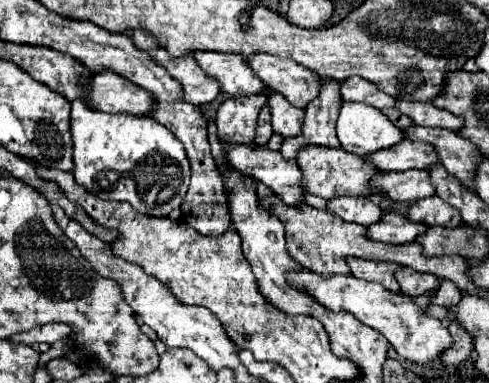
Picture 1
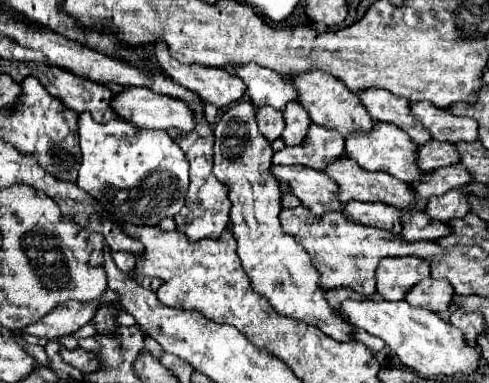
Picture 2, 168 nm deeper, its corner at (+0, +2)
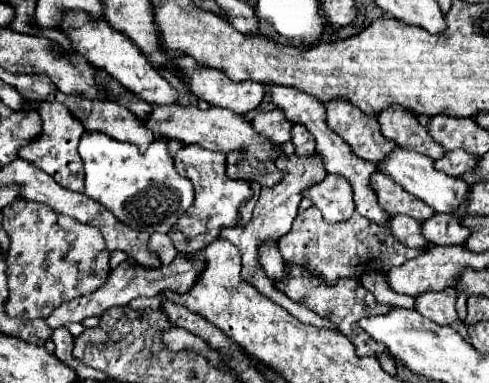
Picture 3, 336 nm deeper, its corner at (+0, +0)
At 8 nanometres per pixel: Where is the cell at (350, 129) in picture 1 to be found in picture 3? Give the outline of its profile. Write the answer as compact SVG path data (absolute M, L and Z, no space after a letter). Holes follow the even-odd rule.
M394 148L386 160L380 160L376 164L376 170L390 176L394 182L398 182L406 192L418 196L422 202L426 202L428 206L432 206L436 212L452 212L462 200L464 200L464 194L468 192L468 184L462 182L460 178L452 178L452 176L446 176L444 172L438 172L434 170L432 166L434 160L430 160L428 156L424 154L418 154L418 152L410 152L410 150L404 150L404 148Z

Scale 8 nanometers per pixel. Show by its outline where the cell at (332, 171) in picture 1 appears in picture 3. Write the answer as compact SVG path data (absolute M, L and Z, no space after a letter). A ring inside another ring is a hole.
M374 172L370 186L376 192L378 204L388 214L406 214L416 218L418 222L424 222L434 214L434 210L428 204L406 192L400 184L396 184L390 176L384 176L382 172Z

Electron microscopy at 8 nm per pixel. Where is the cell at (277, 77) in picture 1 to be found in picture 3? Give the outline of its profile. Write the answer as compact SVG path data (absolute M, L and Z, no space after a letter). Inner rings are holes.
M348 100L326 102L326 122L352 146L356 156L368 162L380 162L392 148L392 142L382 136L376 116L366 116Z

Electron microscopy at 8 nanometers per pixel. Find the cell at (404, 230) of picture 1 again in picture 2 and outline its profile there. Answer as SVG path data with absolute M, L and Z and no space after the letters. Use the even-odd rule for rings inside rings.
M404 212L402 214L402 238L406 242L416 240L438 240L448 236L452 230L446 222L432 220L426 212Z

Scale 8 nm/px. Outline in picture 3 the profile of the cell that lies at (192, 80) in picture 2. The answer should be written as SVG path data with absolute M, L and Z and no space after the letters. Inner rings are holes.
M180 54L174 58L174 62L178 74L186 80L190 92L198 100L206 100L210 106L220 106L236 114L246 114L254 110L264 96L262 84L250 84L250 82L234 84L232 80L228 80L226 74L214 68L198 66L196 60L192 60L192 56Z

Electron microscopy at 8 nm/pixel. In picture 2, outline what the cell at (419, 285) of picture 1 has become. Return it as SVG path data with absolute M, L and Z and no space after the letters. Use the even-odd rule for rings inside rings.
M426 278L426 282L420 282L418 286L414 286L414 290L410 290L410 294L406 294L406 300L412 306L426 308L438 314L448 310L452 296L454 296L454 288L450 286L450 282Z

